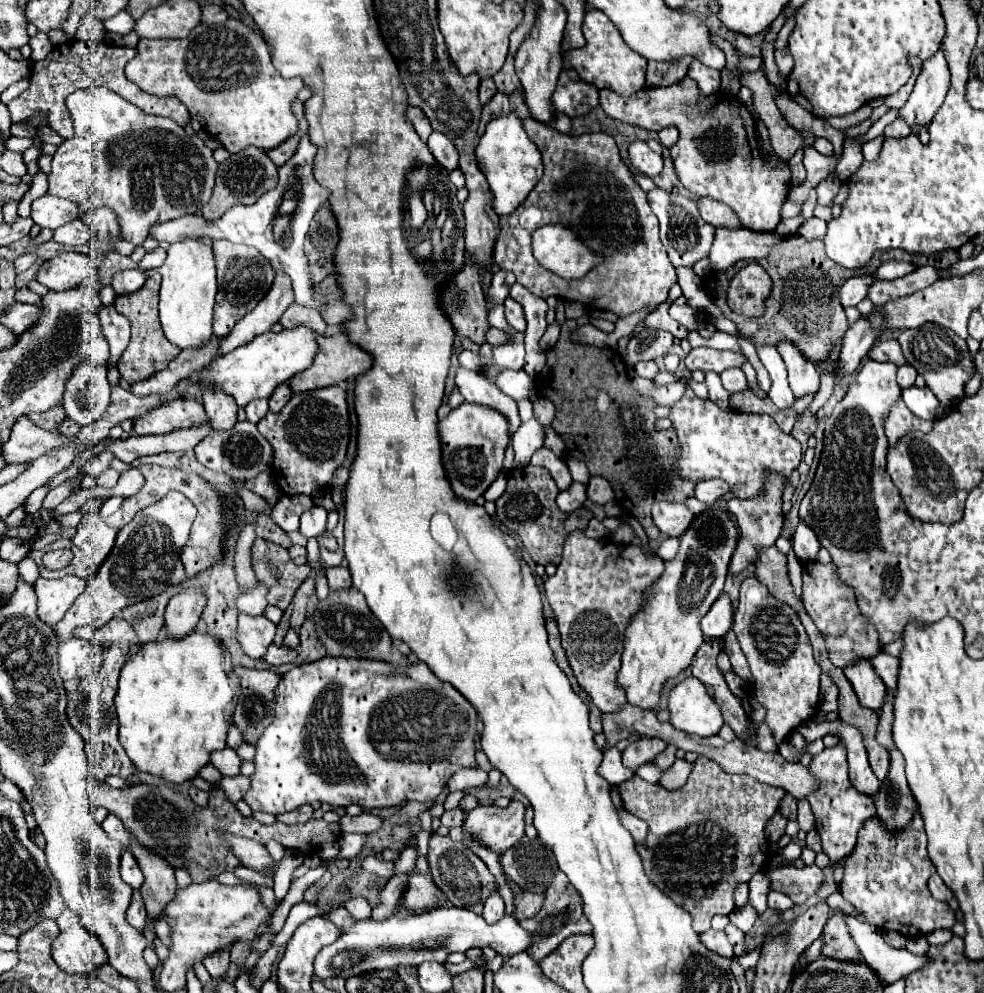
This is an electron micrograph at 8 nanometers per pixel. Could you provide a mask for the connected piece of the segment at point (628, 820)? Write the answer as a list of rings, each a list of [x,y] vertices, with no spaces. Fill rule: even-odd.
[[[619,810],[619,816],[621,816],[621,824],[631,832],[631,836],[635,838],[637,844],[643,844],[647,840],[647,822],[643,822],[641,818],[629,814],[627,810]]]

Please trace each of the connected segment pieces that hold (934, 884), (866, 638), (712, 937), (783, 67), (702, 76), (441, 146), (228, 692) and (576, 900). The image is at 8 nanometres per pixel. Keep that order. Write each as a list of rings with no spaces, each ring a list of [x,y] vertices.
[[[933,874],[933,876],[929,878],[929,890],[931,890],[933,898],[943,900],[943,902],[947,902],[947,900],[953,898],[953,892],[945,886],[945,882],[939,878],[939,874]]]
[[[833,562],[829,564],[803,564],[803,604],[813,618],[819,632],[825,636],[829,658],[835,666],[847,668],[861,660],[871,660],[879,652],[879,634],[871,620],[861,614],[857,596],[851,586],[841,582]]]
[[[707,930],[707,932],[701,934],[701,942],[703,942],[709,950],[713,950],[713,952],[717,952],[717,954],[721,954],[721,956],[727,956],[727,958],[733,958],[733,956],[735,956],[735,954],[733,954],[733,946],[731,946],[731,942],[727,940],[727,934],[725,934],[725,932]]]
[[[775,50],[775,64],[779,68],[779,74],[783,78],[787,78],[789,72],[791,72],[791,68],[793,68],[793,58],[789,56],[787,50]]]
[[[691,64],[689,76],[697,82],[697,86],[701,88],[703,94],[713,94],[719,90],[719,82],[721,82],[719,72],[713,68],[707,68],[705,64]]]
[[[433,132],[429,136],[429,142],[427,142],[431,154],[435,156],[435,160],[439,162],[439,166],[443,166],[445,170],[455,170],[457,168],[457,150],[453,146],[453,142],[445,136],[445,134],[439,134],[439,132]]]
[[[195,586],[183,588],[169,600],[165,628],[173,638],[139,646],[121,668],[115,696],[119,742],[127,756],[141,772],[161,776],[173,784],[197,776],[199,768],[209,762],[209,754],[227,746],[227,726],[233,716],[235,692],[223,668],[223,642],[211,634],[193,632],[205,604],[205,588]]]
[[[555,872],[555,878],[553,882],[549,884],[547,892],[545,892],[545,904],[541,908],[541,912],[533,918],[533,920],[527,920],[527,922],[519,922],[521,928],[525,928],[531,936],[531,946],[525,950],[537,964],[549,956],[567,936],[573,936],[573,934],[589,934],[593,928],[589,924],[589,920],[585,918],[583,914],[583,908],[581,908],[581,896],[575,892],[575,888],[569,884],[567,876],[563,872]]]

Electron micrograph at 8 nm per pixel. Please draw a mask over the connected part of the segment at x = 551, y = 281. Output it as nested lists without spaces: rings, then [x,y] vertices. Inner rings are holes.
[[[527,118],[525,132],[543,154],[545,172],[523,204],[507,216],[499,216],[501,232],[493,246],[493,262],[517,276],[517,282],[541,298],[557,296],[581,302],[587,310],[607,310],[619,318],[643,308],[657,308],[667,300],[671,284],[677,282],[661,240],[657,218],[653,216],[647,194],[633,180],[633,172],[621,160],[615,140],[605,134],[569,136],[551,126]],[[545,224],[567,224],[583,244],[601,254],[601,264],[593,266],[579,280],[565,280],[543,268],[531,250],[531,236]]]

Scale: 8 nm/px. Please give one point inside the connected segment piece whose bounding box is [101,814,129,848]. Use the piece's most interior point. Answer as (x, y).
(113, 827)

